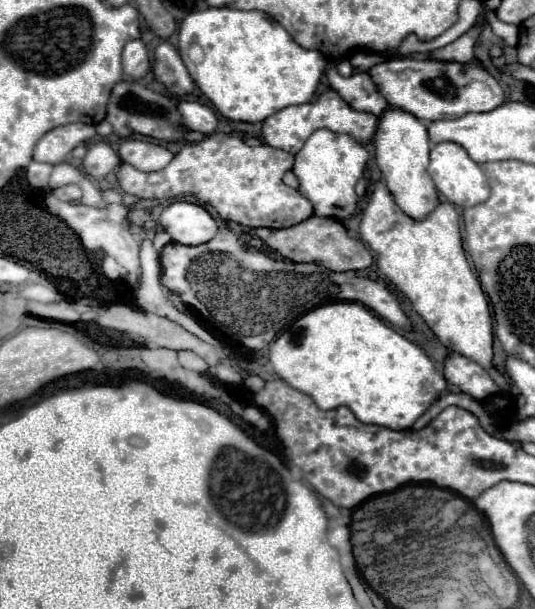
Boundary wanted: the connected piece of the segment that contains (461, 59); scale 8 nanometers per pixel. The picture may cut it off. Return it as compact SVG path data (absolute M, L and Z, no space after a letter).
M485 18L481 24L475 24L473 28L469 28L461 38L457 38L455 42L447 44L445 48L433 50L431 58L439 60L439 62L459 62L459 64L479 64L479 58L473 52L473 46L483 30Z

